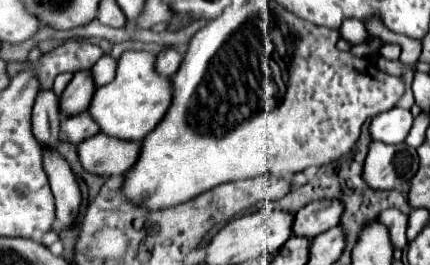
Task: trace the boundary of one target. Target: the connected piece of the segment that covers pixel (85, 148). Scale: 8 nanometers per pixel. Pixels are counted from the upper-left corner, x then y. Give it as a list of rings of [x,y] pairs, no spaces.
[[[94,135],[78,145],[78,157],[88,173],[110,177],[124,175],[138,159],[140,143],[120,141],[108,135]]]

